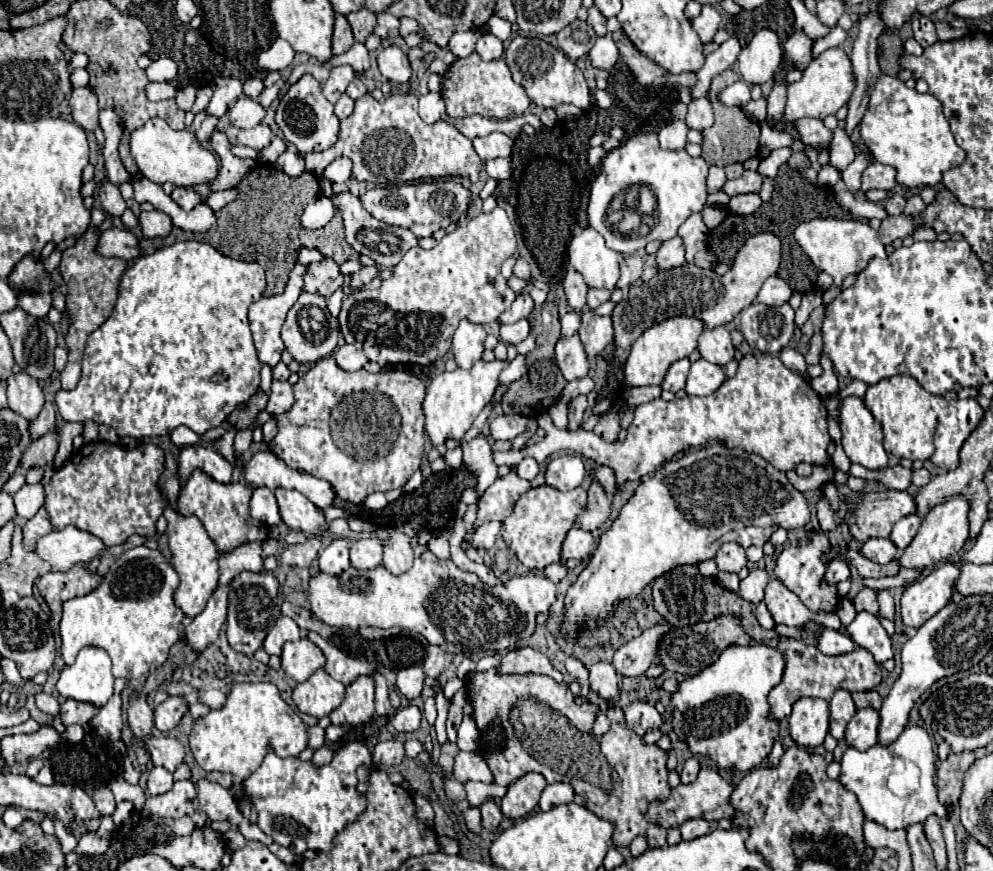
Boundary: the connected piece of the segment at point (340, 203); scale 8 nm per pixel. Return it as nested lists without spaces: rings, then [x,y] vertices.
[[[340,192],[340,194],[332,194],[330,196],[332,204],[342,212],[344,218],[344,232],[346,232],[346,242],[360,254],[370,256],[372,260],[376,260],[378,266],[384,268],[392,268],[400,262],[400,258],[414,246],[418,246],[418,238],[400,226],[388,226],[376,218],[372,218],[360,204],[358,196],[354,196],[352,192]]]

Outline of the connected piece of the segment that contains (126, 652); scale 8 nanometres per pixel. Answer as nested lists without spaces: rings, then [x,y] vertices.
[[[138,546],[132,550],[126,550],[108,570],[108,574],[102,578],[100,586],[92,590],[86,596],[72,598],[64,602],[62,620],[60,620],[60,638],[62,638],[62,660],[66,666],[70,666],[78,652],[84,646],[96,646],[108,652],[112,658],[112,672],[118,678],[140,678],[148,674],[150,670],[158,668],[162,662],[166,662],[170,648],[180,640],[180,624],[184,620],[182,610],[174,604],[174,590],[178,588],[178,574],[176,570],[164,560],[160,550],[150,550],[146,546]]]

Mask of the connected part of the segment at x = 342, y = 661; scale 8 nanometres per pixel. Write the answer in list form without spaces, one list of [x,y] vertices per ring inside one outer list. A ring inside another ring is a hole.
[[[304,630],[304,634],[324,652],[324,656],[326,656],[326,666],[324,666],[324,670],[326,670],[332,678],[336,678],[336,680],[340,680],[342,684],[348,686],[348,684],[352,684],[358,676],[374,676],[376,666],[364,662],[359,657],[352,657],[344,651],[338,650],[336,646],[332,646],[330,642],[326,642],[320,634],[316,634],[316,632],[312,632],[312,630]]]

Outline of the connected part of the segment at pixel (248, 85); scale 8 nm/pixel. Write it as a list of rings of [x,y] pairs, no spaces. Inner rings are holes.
[[[250,78],[250,80],[246,80],[246,82],[242,84],[242,90],[244,90],[244,94],[246,94],[248,98],[256,100],[258,94],[264,90],[264,84],[262,84],[262,80],[258,80],[258,78]]]

